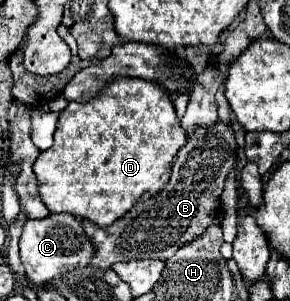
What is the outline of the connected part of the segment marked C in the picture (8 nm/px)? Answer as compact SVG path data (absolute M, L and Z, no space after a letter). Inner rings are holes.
M51 213L45 219L27 219L19 239L21 263L27 279L35 285L43 285L61 273L61 267L87 267L95 255L91 239L85 235L81 221L69 213Z

